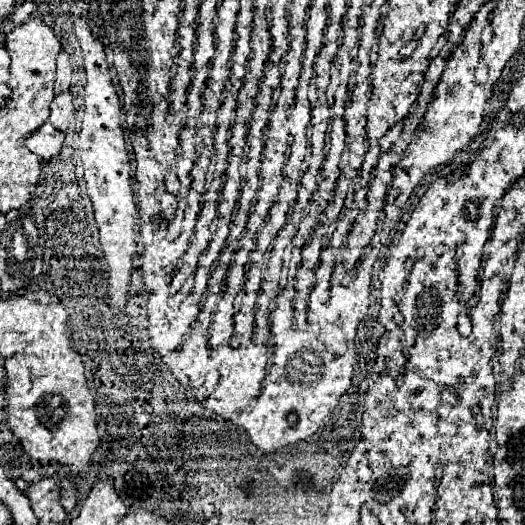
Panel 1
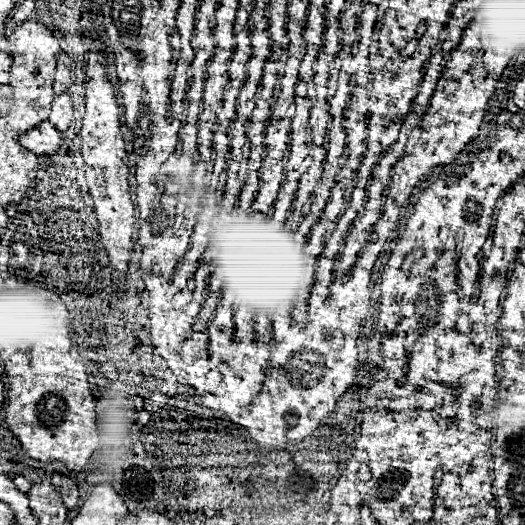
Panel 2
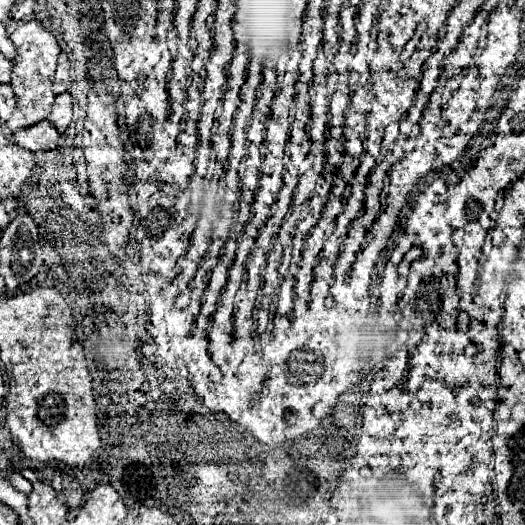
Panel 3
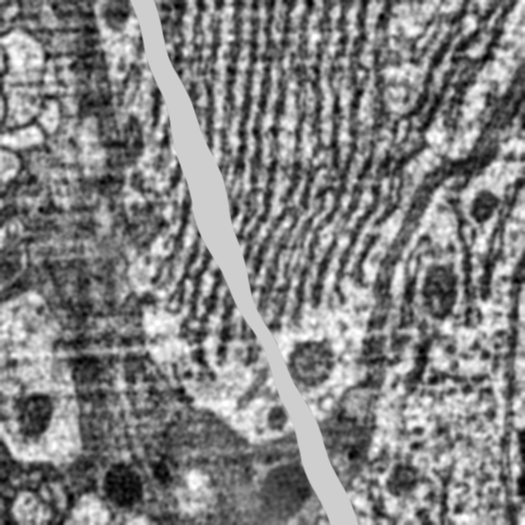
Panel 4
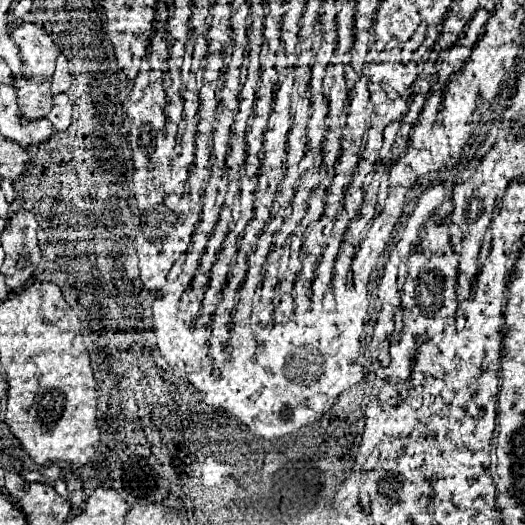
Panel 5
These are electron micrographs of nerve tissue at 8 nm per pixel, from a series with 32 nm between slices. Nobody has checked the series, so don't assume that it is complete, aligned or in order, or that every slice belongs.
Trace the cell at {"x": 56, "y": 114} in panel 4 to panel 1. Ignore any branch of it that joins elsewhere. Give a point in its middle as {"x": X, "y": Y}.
{"x": 62, "y": 111}

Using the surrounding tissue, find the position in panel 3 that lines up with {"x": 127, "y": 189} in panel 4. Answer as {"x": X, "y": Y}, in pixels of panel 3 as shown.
{"x": 141, "y": 184}

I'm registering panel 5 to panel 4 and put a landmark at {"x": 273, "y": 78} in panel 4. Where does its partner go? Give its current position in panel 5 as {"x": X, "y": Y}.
{"x": 267, "y": 80}

